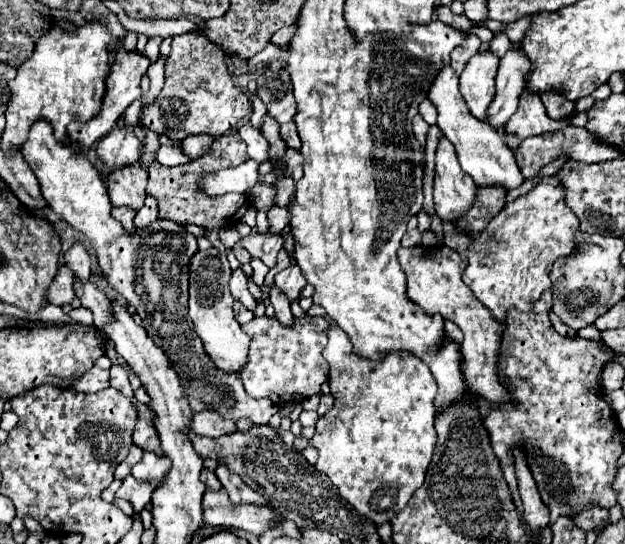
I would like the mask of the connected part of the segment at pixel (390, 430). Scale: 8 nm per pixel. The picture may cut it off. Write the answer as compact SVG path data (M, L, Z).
M329 320L327 336L329 344L323 358L329 362L329 386L335 406L317 420L311 438L299 434L293 446L299 452L309 446L317 448L317 470L329 476L341 498L373 524L383 524L405 508L425 480L437 440L433 426L437 384L429 366L407 350L373 362L355 352L347 354L349 337L333 320Z

